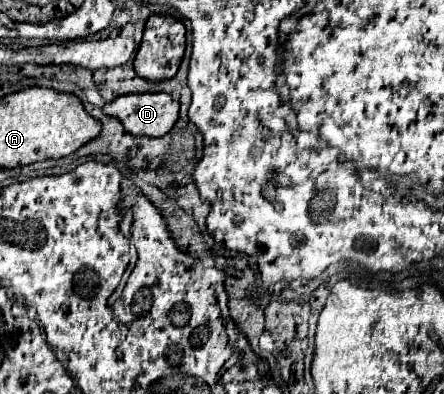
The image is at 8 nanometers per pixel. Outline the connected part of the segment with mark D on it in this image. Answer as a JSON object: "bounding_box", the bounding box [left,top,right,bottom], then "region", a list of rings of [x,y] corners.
{"bounding_box":[102,93,178,137],"region":[[[134,93],[106,103],[102,111],[118,117],[130,135],[162,137],[176,123],[178,107],[178,101],[166,93]]]}

